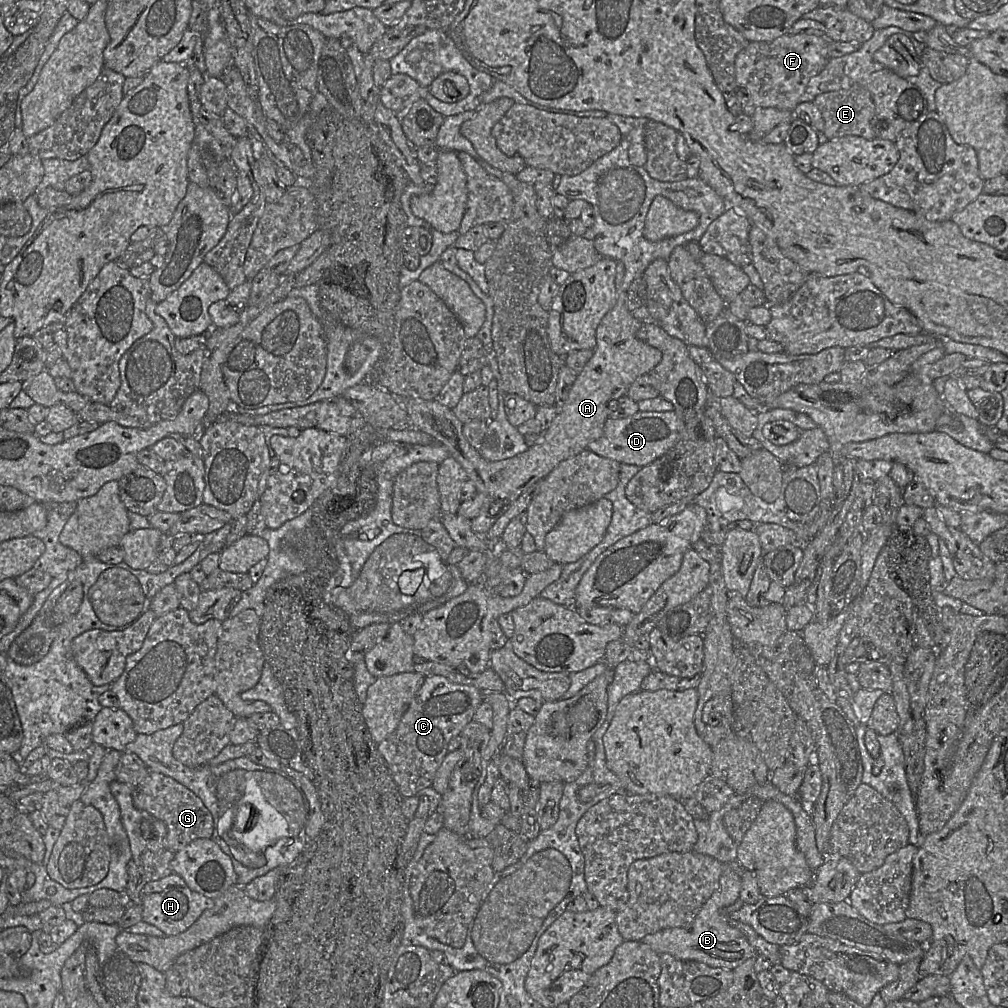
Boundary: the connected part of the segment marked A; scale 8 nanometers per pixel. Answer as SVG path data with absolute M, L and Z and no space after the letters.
M617 296L615 306L604 316L596 330L596 347L593 357L577 375L570 389L568 398L559 408L559 412L550 427L544 431L541 440L526 451L499 461L488 461L474 449L463 434L463 423L456 417L453 410L435 400L414 398L399 398L402 401L415 429L431 435L437 442L443 444L450 457L456 459L465 469L468 479L472 480L477 492L484 494L484 504L478 516L471 520L474 533L486 536L494 523L509 509L509 507L530 486L545 478L561 461L573 457L587 449L588 444L603 434L604 424L610 414L616 410L618 400L626 395L629 386L640 376L649 373L662 360L662 353L636 337L642 324L647 321L635 319L627 308L626 298Z

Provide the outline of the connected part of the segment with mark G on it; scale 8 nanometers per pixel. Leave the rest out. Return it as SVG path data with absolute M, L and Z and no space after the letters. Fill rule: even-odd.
M119 763L115 775L116 780L130 789L135 808L165 823L167 827L166 849L176 853L196 839L212 838L213 816L203 801L186 786L148 767L129 769Z

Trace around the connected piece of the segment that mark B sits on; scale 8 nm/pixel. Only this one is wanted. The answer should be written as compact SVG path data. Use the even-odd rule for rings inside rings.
M727 870L719 879L719 886L701 907L690 928L666 928L648 934L640 941L658 954L667 953L680 960L703 962L711 967L735 969L752 956L758 956L746 936L729 923L723 909L740 897L741 878L739 870Z

